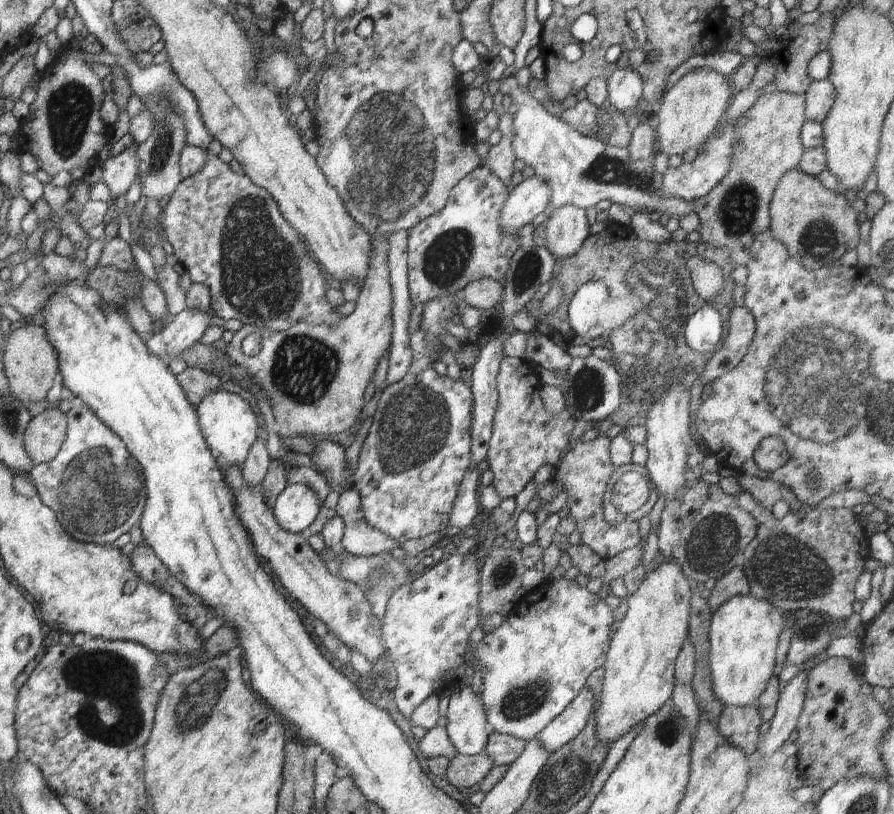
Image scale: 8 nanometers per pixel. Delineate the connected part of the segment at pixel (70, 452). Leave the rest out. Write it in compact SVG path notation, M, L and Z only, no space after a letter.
M76 401L67 416L67 433L58 454L47 463L31 468L29 478L42 502L49 506L64 530L74 539L95 545L112 545L140 520L145 509L147 488L141 464L128 452L124 441L110 430L82 401Z

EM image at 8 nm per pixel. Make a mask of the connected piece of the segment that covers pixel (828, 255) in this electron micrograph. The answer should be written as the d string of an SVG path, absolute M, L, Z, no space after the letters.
M800 167L793 168L779 180L769 206L771 216L770 230L773 235L787 248L787 251L797 258L809 271L838 264L846 251L858 246L860 229L857 212L840 191L834 192L822 185L817 176L806 174Z

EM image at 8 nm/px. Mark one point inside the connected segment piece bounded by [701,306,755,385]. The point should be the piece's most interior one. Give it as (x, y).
(740, 325)

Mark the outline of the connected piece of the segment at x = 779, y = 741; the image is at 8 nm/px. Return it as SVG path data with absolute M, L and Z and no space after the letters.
M826 651L818 653L814 658L810 658L798 674L786 681L780 687L777 711L770 722L770 730L767 732L762 752L764 758L770 758L775 750L778 750L785 741L790 738L790 734L797 729L798 719L803 709L805 699L805 686L812 668L820 661L826 660Z

